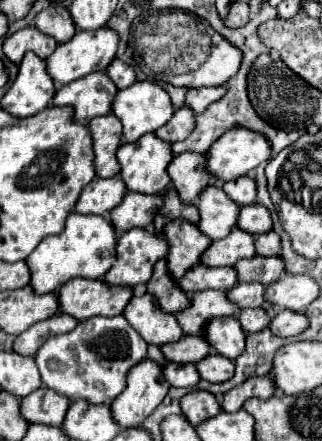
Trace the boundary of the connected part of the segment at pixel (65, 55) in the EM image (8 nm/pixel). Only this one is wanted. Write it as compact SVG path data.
M106 26L100 30L94 30L94 32L78 30L70 42L60 44L56 48L56 52L52 56L48 56L46 70L56 86L64 86L64 84L70 84L92 72L104 72L108 68L108 64L112 62L116 50L118 50L118 34L114 30L110 30Z

